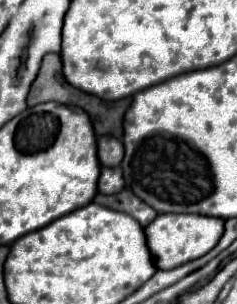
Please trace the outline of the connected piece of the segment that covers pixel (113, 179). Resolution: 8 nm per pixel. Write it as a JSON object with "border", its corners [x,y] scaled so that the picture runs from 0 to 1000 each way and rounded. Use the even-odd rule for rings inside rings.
{"border":[[[426,556],[409,628],[435,641],[485,641],[527,615],[511,556]]]}

